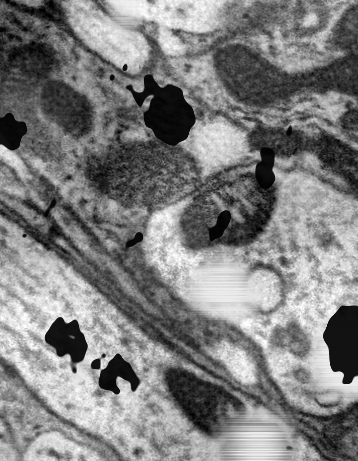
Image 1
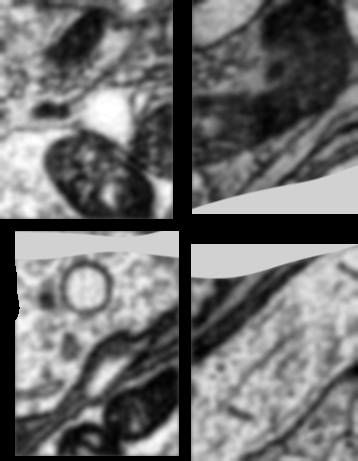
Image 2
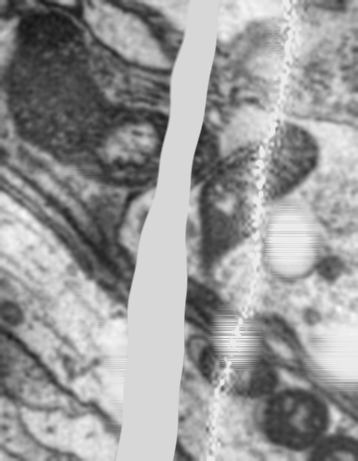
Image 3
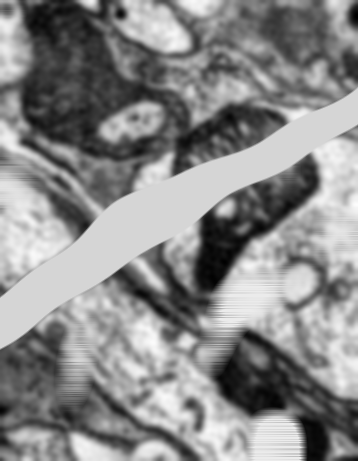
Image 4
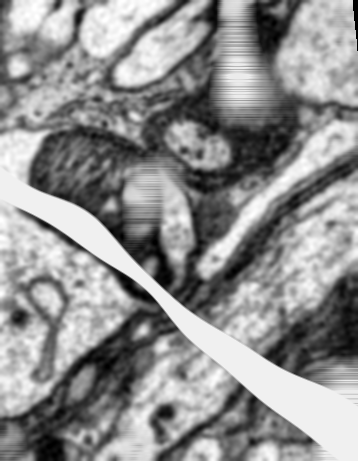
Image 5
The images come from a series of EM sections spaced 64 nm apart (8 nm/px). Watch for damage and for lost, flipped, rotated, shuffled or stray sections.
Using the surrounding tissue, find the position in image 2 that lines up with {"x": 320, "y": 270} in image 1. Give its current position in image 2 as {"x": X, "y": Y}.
{"x": 28, "y": 265}

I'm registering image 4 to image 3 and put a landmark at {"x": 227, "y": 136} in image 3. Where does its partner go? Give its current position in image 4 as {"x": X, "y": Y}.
{"x": 204, "y": 106}

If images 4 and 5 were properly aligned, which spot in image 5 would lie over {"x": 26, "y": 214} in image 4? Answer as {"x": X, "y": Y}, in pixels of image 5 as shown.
{"x": 300, "y": 234}

